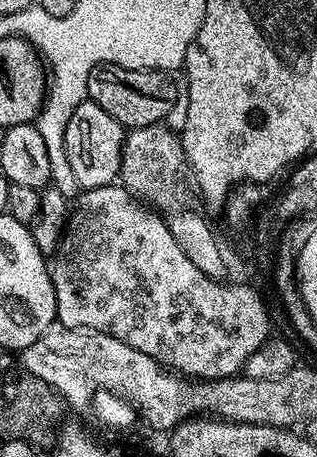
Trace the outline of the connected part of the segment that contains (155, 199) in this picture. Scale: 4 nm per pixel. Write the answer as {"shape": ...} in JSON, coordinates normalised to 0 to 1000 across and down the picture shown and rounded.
{"shape":[[[486,271],[413,280],[388,302],[385,368],[375,374],[382,407],[429,435],[495,462],[527,495],[536,495],[527,444],[552,442],[599,462],[599,468],[644,468],[634,442],[603,400],[599,365],[587,359],[574,306],[565,293],[530,282],[527,271]]]}

